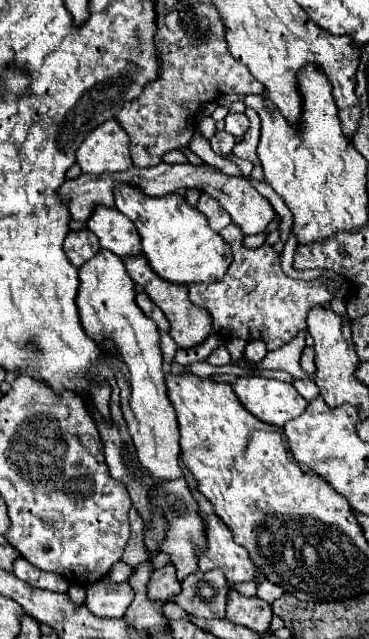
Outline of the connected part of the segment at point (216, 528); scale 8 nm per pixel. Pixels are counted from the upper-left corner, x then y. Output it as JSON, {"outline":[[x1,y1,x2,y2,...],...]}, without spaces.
{"outline":[[192,493,194,499,200,505,200,511,206,519,208,527,208,549,198,557,200,571,212,571,222,569,228,583,244,583,244,581,256,581,258,567,250,561,250,555,242,545,238,545,230,533,230,529,214,515,212,503,200,493]]}

